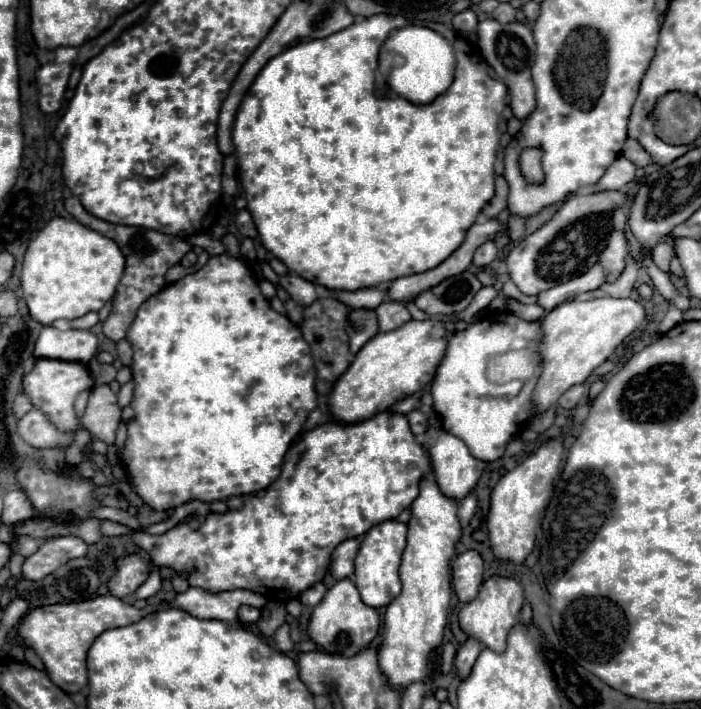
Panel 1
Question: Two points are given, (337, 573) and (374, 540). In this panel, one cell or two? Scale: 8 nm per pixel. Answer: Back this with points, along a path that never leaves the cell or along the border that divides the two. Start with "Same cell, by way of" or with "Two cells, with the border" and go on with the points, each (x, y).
Two cells, with the border (354, 575), (354, 560), (355, 557), (358, 555), (358, 550), (361, 546), (360, 539)

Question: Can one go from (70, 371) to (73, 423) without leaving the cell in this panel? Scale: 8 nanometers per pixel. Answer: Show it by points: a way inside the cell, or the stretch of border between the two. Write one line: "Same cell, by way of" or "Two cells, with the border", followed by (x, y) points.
Same cell, by way of (61, 380)

